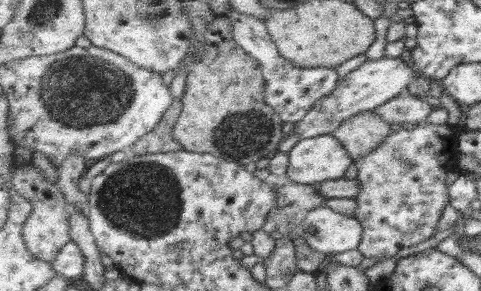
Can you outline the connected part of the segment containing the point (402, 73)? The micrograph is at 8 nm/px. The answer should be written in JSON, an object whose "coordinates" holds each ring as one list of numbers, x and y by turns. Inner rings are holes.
{"coordinates":[[383,57,378,60,366,60,358,68,350,71,338,83,333,93,322,97,295,126,294,132,301,139,333,134,344,121,355,117,358,113,374,110,393,100,394,97,406,94,411,82,418,77,421,77,421,74,415,72,413,65,407,65,399,58]]}

